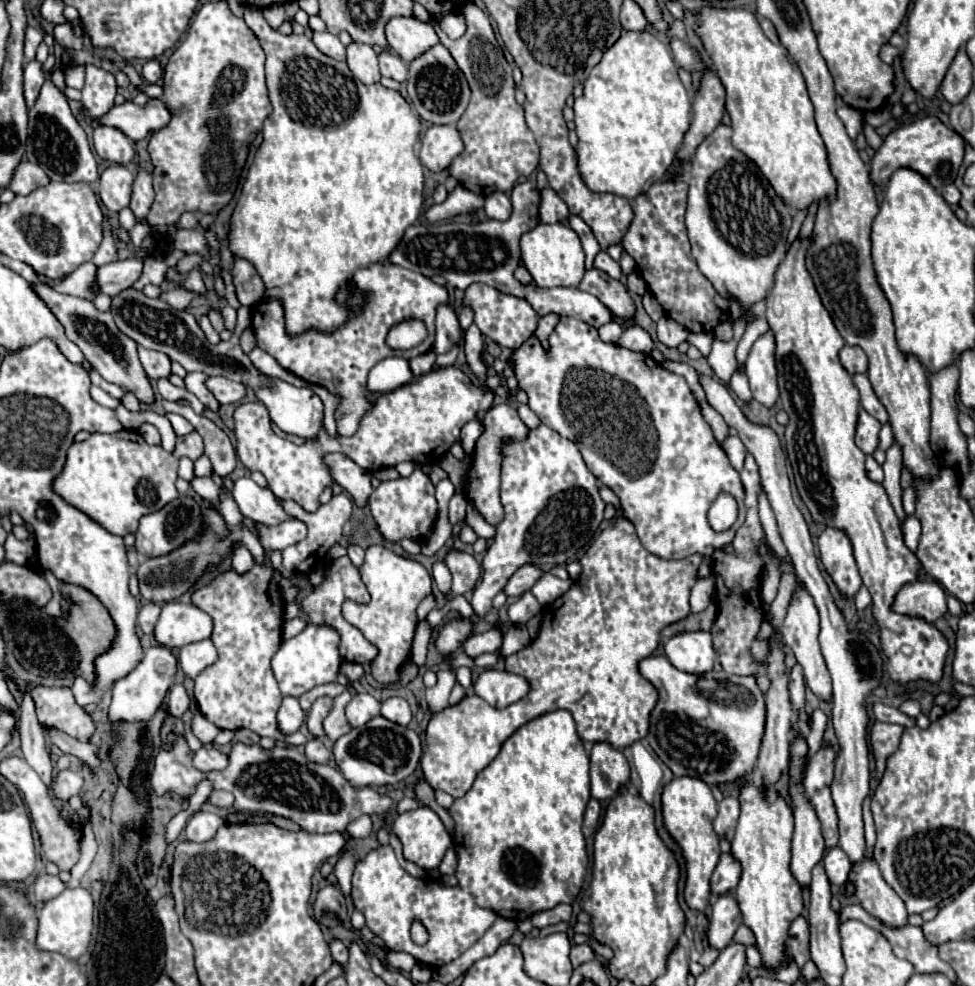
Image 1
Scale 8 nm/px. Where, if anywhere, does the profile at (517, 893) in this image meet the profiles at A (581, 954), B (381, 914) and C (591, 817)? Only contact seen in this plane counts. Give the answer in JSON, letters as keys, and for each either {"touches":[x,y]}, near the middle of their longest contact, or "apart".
{"A":"apart","B":{"touches":[476,900]},"C":{"touches":[582,821]}}

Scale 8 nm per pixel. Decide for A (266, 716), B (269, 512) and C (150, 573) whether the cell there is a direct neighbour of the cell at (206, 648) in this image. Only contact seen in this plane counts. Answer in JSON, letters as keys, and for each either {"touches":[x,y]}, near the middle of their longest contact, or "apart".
{"A":{"touches":[212,662]},"B":"apart","C":"apart"}

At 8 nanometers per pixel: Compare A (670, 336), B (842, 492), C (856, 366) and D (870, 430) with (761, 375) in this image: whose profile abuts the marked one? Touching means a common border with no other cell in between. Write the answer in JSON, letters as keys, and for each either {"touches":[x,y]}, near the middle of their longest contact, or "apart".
{"A":"apart","B":{"touches":[775,365]},"C":"apart","D":"apart"}

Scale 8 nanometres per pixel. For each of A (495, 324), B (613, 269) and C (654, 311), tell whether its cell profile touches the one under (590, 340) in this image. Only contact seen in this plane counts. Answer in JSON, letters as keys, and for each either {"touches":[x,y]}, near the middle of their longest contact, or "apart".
{"A":{"touches":[523,342]},"B":"apart","C":"apart"}

